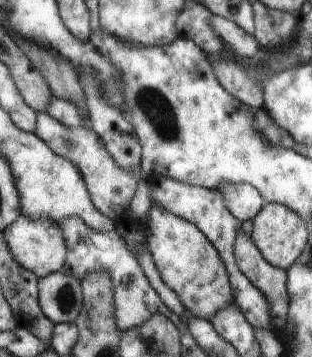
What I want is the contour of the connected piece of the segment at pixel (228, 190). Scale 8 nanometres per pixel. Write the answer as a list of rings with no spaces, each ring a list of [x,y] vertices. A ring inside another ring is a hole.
[[[221,182],[217,186],[217,192],[221,192],[221,196],[227,202],[227,208],[241,222],[253,220],[267,206],[267,200],[261,196],[261,192],[253,184],[241,184],[241,182],[239,184],[227,184],[227,182]]]

